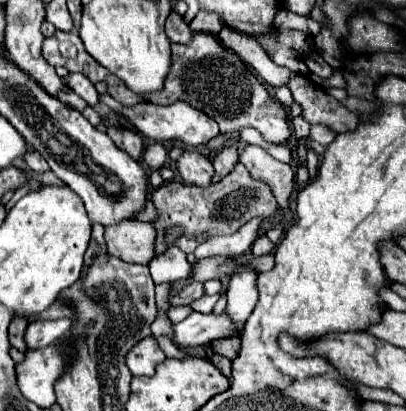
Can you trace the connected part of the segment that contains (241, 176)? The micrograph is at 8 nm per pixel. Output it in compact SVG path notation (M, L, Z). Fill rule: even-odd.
M238 164L228 176L218 180L218 184L208 188L196 188L184 182L164 182L160 188L154 190L152 202L156 206L158 218L152 222L156 228L156 256L164 254L166 242L164 232L168 226L182 226L186 232L182 238L178 238L178 246L184 246L184 252L188 250L188 240L206 240L208 236L224 236L234 234L244 222L260 216L264 220L276 222L282 214L278 212L278 204L274 200L274 194L270 192L268 184L262 184L262 180L254 180L250 172L242 164Z

